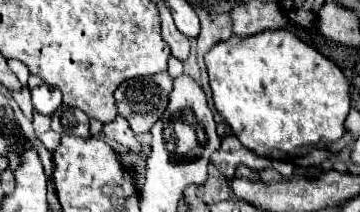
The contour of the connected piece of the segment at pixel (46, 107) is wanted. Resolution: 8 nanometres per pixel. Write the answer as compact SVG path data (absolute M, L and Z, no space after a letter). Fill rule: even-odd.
M48 84L36 86L36 88L32 88L32 104L34 104L34 110L38 114L50 116L62 104L60 90L56 90L56 88L48 86Z

